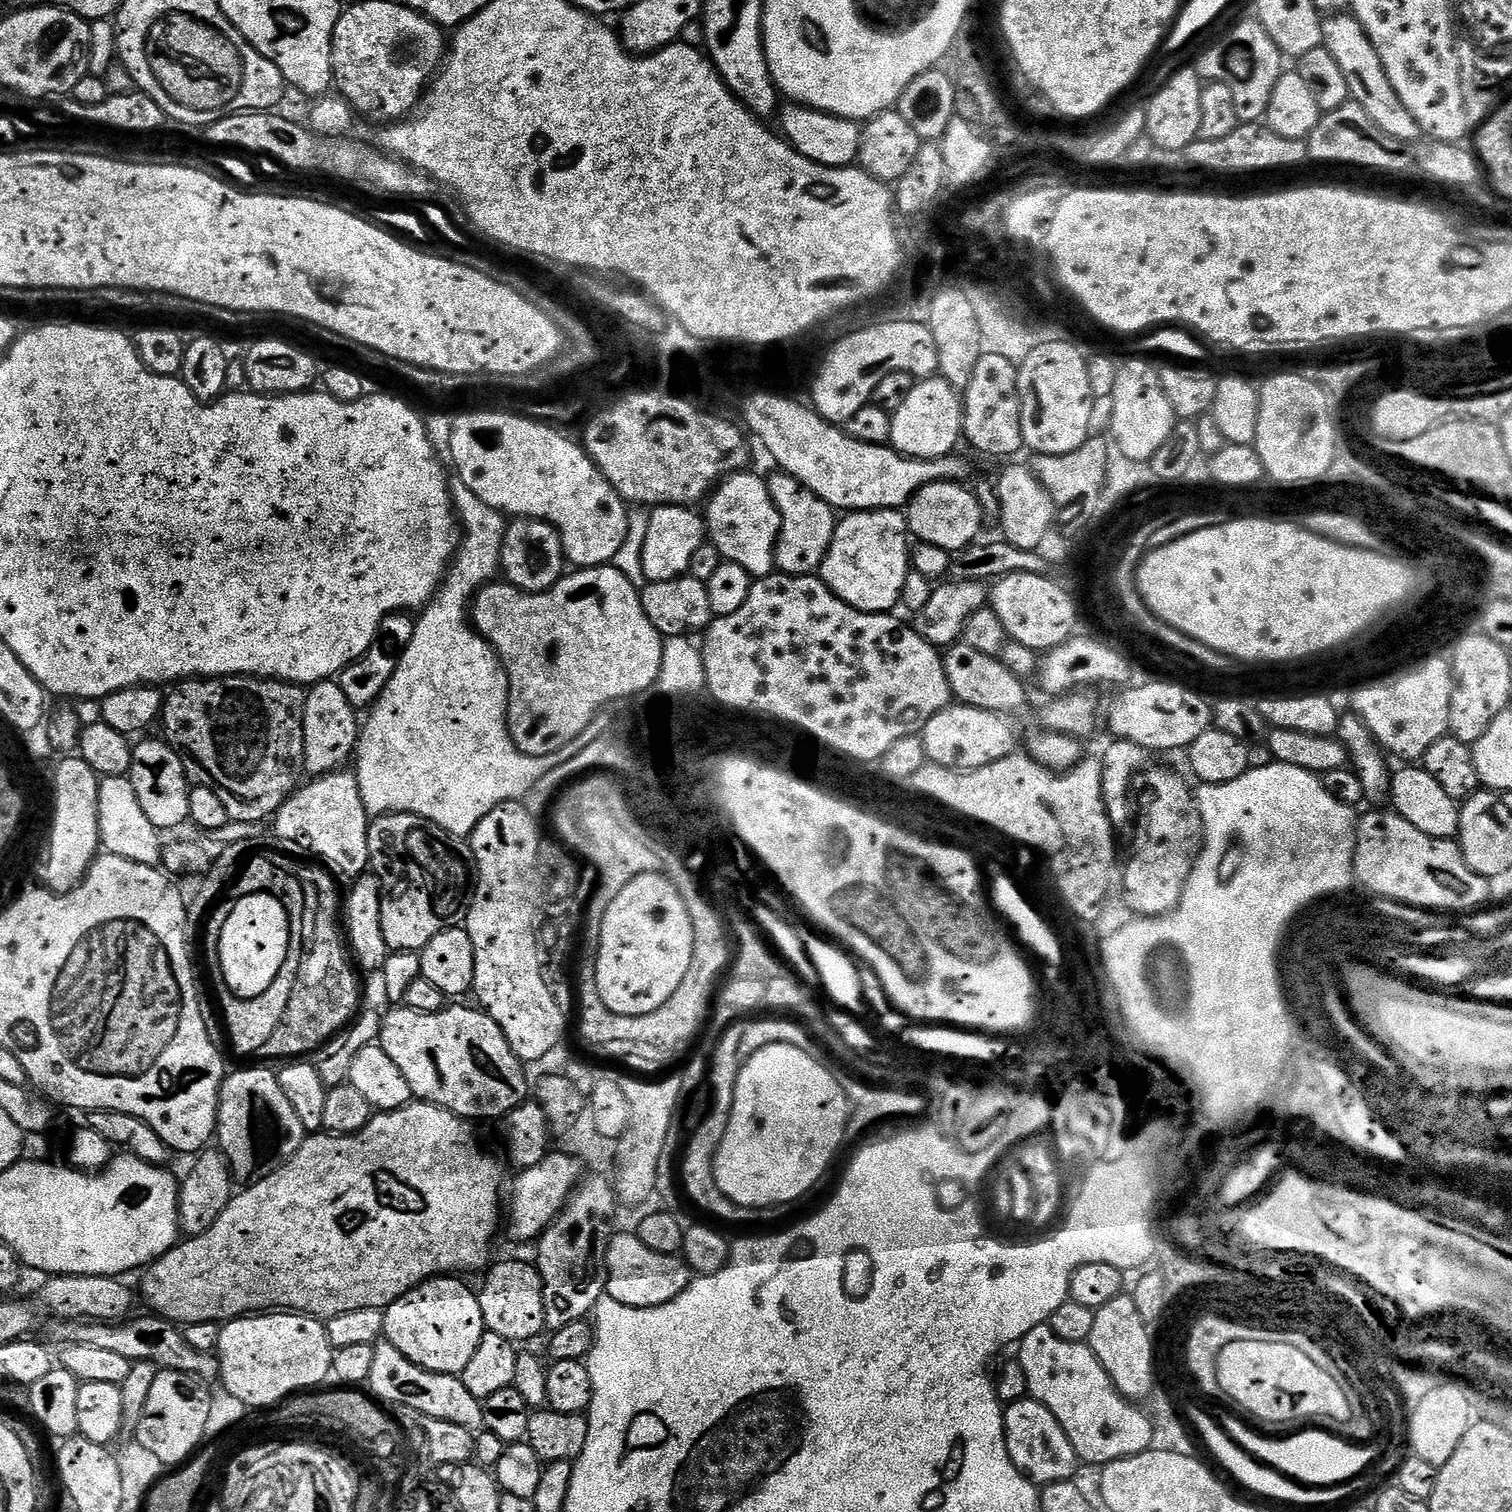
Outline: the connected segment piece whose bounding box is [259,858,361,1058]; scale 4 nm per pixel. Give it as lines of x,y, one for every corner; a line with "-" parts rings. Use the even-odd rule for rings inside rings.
296,858
289,865
298,873
300,887
304,890
304,908
308,908
308,912
303,913
302,934
298,937
299,943
304,943
304,953
300,956
300,964
295,965
296,980
288,993
286,1014
282,1014
280,1025
260,1047
261,1057
303,1057
300,1056
303,1052
312,1052
319,1044
327,1045
357,1015
361,1007
360,988
356,985
353,965
338,923
338,896
336,900
336,888
331,880
333,877
323,867
307,868

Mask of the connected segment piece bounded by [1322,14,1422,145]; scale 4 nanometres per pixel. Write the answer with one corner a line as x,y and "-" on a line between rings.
1328,14
1323,17
1322,47
1330,50
1331,56
1338,62
1338,67
1346,77
1346,86
1351,103
1362,106
1366,114
1370,114
1373,122
1390,138
1398,138
1403,144
1411,145
1421,139
1422,133
1418,122
1414,122
1414,114
1402,106
1402,98
1390,86
1390,78
1386,78
1386,70
1382,66
1382,58
1378,58
1378,50
1370,42
1366,30
1351,14

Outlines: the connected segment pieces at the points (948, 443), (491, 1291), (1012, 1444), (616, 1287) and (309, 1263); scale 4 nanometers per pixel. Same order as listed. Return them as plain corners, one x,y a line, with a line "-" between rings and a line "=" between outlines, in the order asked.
924,378
910,390
910,395
907,396
906,402
902,402
902,406
898,406
898,410
892,413
892,438
890,441
891,447
895,448
897,452
903,454
903,456
913,456
919,460
933,460
939,456
950,456
957,451
956,443
961,443
962,433
964,431
964,406
962,403
962,396
959,391
952,388
943,378
=
498,1260
483,1273
484,1281
478,1287
485,1329
513,1342
532,1340
545,1331
543,1282
539,1270
535,1263
527,1264
524,1260
=
1025,1398
1007,1405
1002,1415
1005,1453
1023,1476
1028,1477
1037,1486
1072,1480
1075,1477
1078,1457
1074,1446
1070,1446
1066,1430
1058,1426
1058,1418
1054,1418
1054,1414
1046,1410
1046,1406
1031,1398
=
617,1231
612,1236
608,1252
605,1255
605,1266
607,1268
606,1295
614,1298
614,1302
622,1302
622,1306
631,1308
653,1308
662,1306
682,1290
686,1290
694,1279
694,1273
683,1258
679,1255
667,1256
650,1250
631,1231
=
409,1102
393,1112
377,1111
365,1128
353,1136
309,1135
304,1138
308,1140
297,1146
296,1153
281,1168
273,1167
259,1180
237,1191
226,1210
222,1210
222,1214
214,1222
214,1226
210,1226
210,1230
206,1230
201,1236
181,1239
166,1255
147,1265
143,1273
144,1281
140,1284
145,1302
152,1307
149,1309
155,1315
180,1326
198,1322
227,1322
249,1314
260,1314
265,1310
291,1310
296,1314
327,1318
347,1314
350,1310
383,1310
402,1298
402,1294
438,1276
464,1274
460,1272
483,1273
493,1259
492,1239
496,1236
496,1227
499,1224
501,1227
502,1224
500,1168
490,1157
484,1156
472,1128
469,1121
456,1116
450,1110
439,1108
437,1104

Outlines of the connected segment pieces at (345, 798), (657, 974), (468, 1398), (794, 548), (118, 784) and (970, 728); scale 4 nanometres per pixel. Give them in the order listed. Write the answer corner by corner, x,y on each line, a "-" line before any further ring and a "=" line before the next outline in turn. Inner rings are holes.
337,770
329,772
328,775
315,777
308,783
312,784
306,785
305,788
303,785
299,790
293,792
288,801
276,811
274,835
297,849
305,848
306,851
313,852
318,859
325,860
325,862
320,862
327,865
333,873
341,872
342,875
348,876
347,878
365,875
370,868
368,859
368,825
370,817
368,811
364,809
355,771
=
660,872
636,875
610,902
602,918
600,941
594,951
598,994
614,1014
641,1016
658,1010
662,1002
669,1000
670,994
678,990
682,978
686,978
686,970
690,970
690,958
694,958
694,926
686,902
682,902
672,881
=
381,1339
373,1347
373,1356
366,1384
367,1387
372,1387
371,1395
377,1401
383,1402
385,1405
396,1404
397,1409
418,1410
430,1418
466,1426
466,1430
470,1430
473,1434
483,1429
482,1401
474,1398
474,1394
470,1394
470,1390
466,1390
460,1376
427,1372
422,1366
406,1359
402,1350
395,1348
386,1339
=
777,471
767,477
770,498
780,515
780,536
776,540
776,568
786,576
810,576
826,558
838,516
814,490
802,486
798,478
=
105,776
99,781
100,789
96,792
96,824
100,827
100,840
104,843
103,851
110,856
126,858
139,864
159,865
162,860
162,845
159,842
159,828
155,828
142,811
138,803
138,794
134,794
134,786
128,776
=
953,703
926,722
922,739
929,761
960,770
998,763
1017,751
1016,728
1012,720
1011,715
1002,712
987,712
968,704

